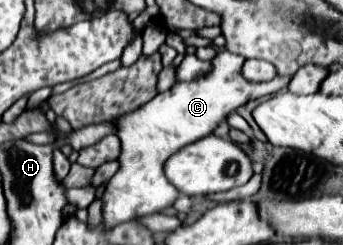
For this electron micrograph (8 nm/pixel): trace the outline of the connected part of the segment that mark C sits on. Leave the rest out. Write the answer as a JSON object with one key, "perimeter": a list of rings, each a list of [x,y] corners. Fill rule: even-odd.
{"perimeter":[[[219,52],[213,60],[213,74],[205,74],[197,82],[175,84],[167,92],[157,94],[145,106],[121,116],[117,120],[117,136],[121,138],[121,168],[107,182],[103,194],[103,222],[105,226],[115,226],[133,218],[161,214],[165,208],[173,206],[179,198],[179,190],[165,178],[165,162],[169,156],[181,148],[205,138],[211,130],[223,122],[229,112],[237,110],[253,98],[275,94],[283,90],[291,78],[273,78],[269,82],[245,82],[241,78],[241,66],[245,58]]]}

